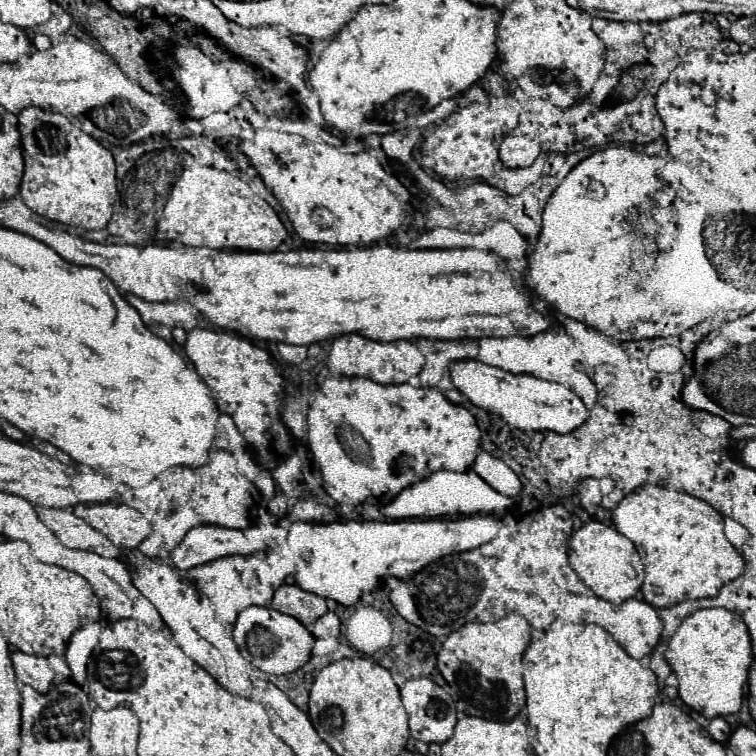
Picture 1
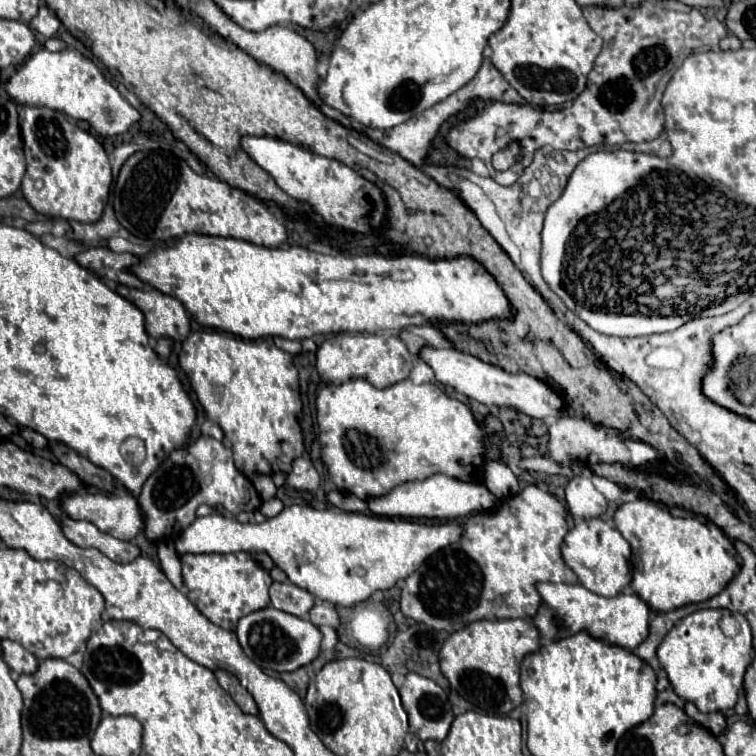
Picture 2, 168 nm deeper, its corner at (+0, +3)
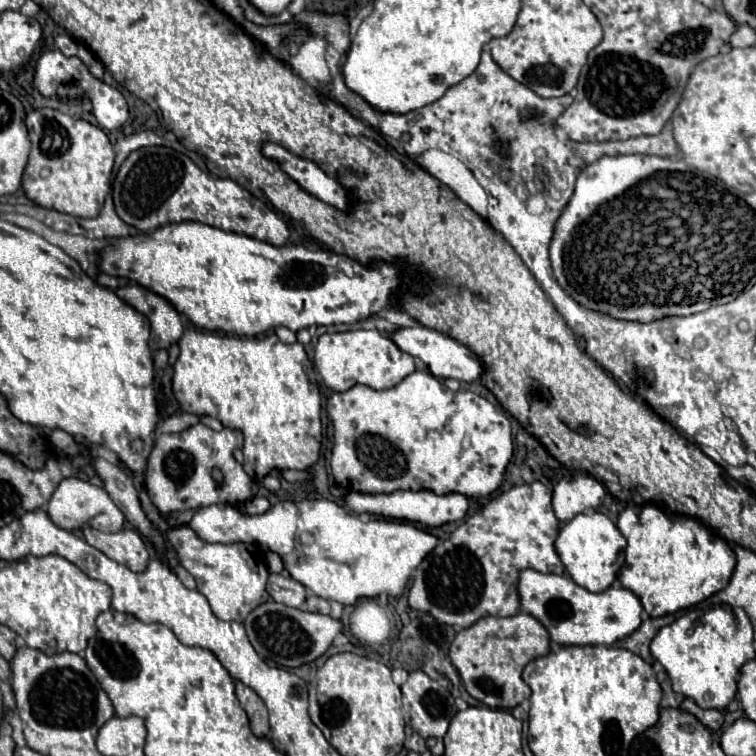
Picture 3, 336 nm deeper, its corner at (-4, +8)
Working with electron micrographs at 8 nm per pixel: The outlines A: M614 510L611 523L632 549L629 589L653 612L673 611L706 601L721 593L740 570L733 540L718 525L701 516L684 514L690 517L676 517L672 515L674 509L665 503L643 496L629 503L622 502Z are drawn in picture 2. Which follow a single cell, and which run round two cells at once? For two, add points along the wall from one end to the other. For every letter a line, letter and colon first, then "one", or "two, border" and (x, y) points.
A: one

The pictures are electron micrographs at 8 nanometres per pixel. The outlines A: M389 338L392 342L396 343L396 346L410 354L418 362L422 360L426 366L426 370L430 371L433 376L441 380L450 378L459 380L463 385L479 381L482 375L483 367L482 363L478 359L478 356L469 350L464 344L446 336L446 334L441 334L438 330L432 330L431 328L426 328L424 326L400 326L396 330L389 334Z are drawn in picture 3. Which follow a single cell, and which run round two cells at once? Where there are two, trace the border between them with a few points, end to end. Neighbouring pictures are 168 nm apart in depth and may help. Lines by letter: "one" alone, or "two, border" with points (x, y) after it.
A: one

